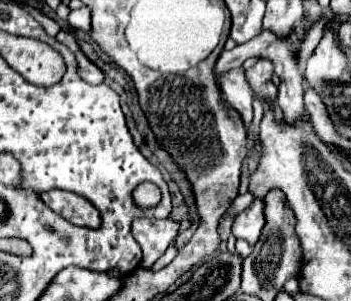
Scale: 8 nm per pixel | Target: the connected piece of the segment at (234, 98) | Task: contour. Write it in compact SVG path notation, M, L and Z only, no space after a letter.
M233 69L225 75L221 75L219 83L223 87L227 103L241 115L245 127L249 129L249 125L253 121L253 107L251 107L253 89L249 87L249 83L245 79L245 69Z

